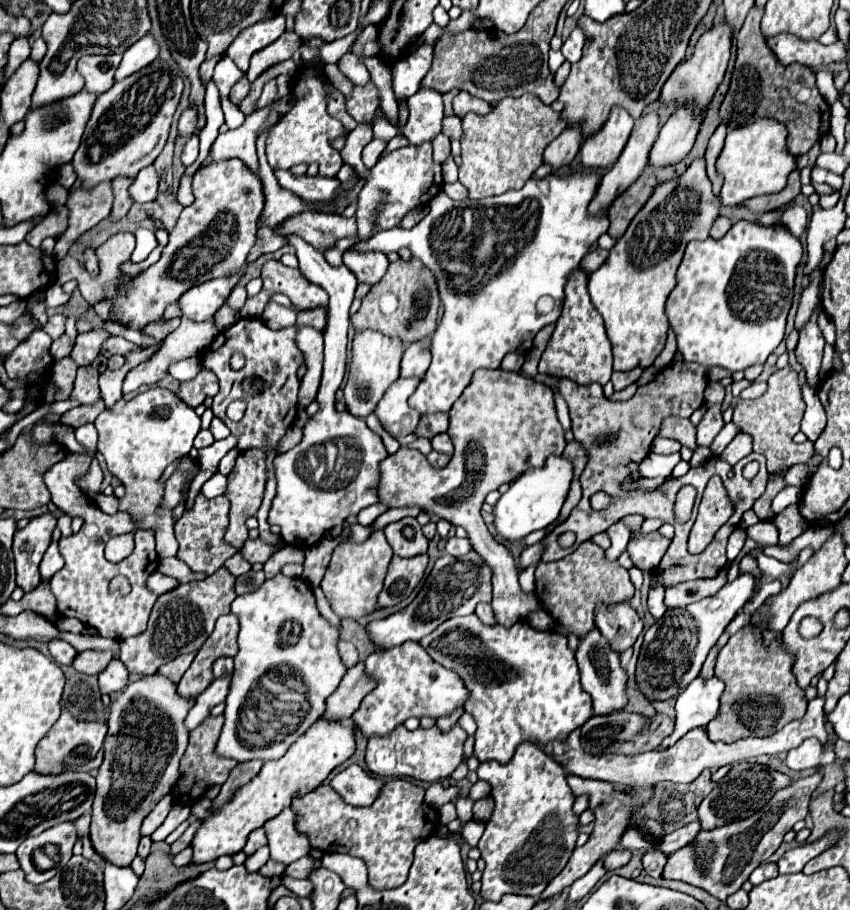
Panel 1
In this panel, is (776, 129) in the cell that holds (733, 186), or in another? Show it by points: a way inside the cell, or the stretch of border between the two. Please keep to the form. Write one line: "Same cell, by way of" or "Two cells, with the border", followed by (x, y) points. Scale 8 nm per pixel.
Same cell, by way of (747, 157)

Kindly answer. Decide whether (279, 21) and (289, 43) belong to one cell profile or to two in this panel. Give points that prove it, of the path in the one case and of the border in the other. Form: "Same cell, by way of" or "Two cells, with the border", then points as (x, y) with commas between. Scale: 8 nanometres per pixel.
Two cells, with the border (245, 73), (249, 69), (252, 55), (259, 50), (265, 49), (265, 46), (272, 45), (286, 31)

